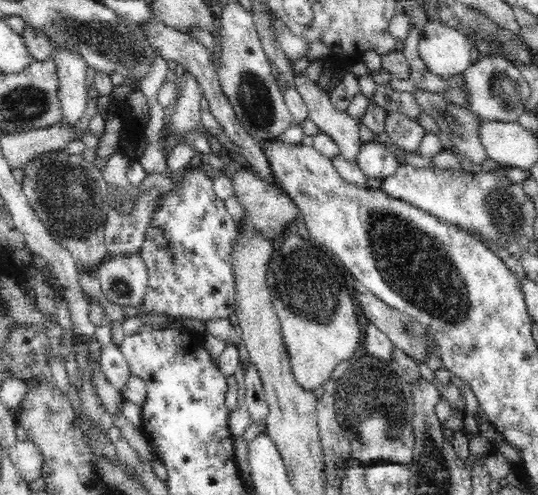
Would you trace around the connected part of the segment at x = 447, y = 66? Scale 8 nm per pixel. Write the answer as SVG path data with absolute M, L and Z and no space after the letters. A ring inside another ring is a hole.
M428 21L420 34L417 51L420 58L425 62L427 70L432 74L436 74L436 76L454 76L454 74L462 74L464 69L468 69L475 61L472 54L470 54L473 46L474 43L458 30L438 21Z

